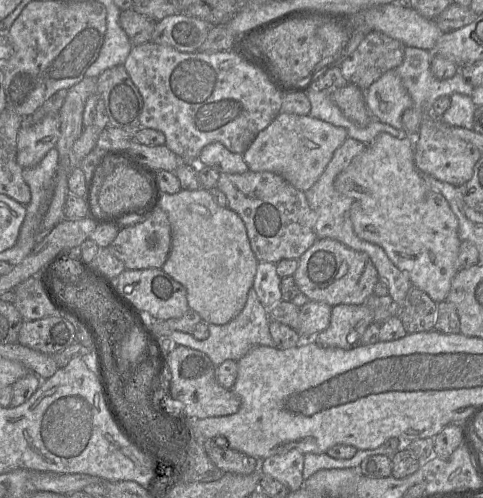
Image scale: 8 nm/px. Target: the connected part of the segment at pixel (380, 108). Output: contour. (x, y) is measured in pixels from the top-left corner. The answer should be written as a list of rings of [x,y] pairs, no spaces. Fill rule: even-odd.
[[[396,70],[387,71],[362,95],[373,116],[398,130],[403,129],[402,115],[413,100]]]

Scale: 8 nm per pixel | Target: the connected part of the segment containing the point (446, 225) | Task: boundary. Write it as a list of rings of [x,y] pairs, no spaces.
[[[385,132],[378,134],[372,142],[367,144],[365,150],[357,155],[352,162],[337,175],[334,180],[334,187],[338,192],[352,200],[350,218],[356,235],[362,240],[380,246],[386,252],[392,263],[408,275],[413,287],[425,292],[437,304],[445,301],[450,291],[451,282],[459,271],[458,255],[462,241],[458,233],[458,219],[444,196],[432,189],[421,177],[420,170],[414,163],[414,138],[407,135],[407,137],[400,139]]]

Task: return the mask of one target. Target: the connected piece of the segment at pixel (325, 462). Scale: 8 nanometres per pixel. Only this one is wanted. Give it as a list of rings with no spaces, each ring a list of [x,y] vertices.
[[[382,445],[373,450],[358,450],[351,459],[334,459],[326,453],[306,453],[304,454],[302,477],[305,481],[319,470],[358,468],[361,462],[369,456],[386,455],[391,458],[396,452],[398,451],[393,451]]]

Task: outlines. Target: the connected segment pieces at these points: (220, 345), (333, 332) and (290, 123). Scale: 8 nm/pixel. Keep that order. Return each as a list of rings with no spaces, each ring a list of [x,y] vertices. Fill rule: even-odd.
[[[252,287],[248,291],[247,300],[242,311],[235,318],[224,325],[208,324],[209,336],[207,339],[198,340],[191,333],[180,331],[172,332],[170,337],[176,345],[203,352],[216,367],[228,359],[238,362],[239,359],[256,346],[275,347],[269,332],[268,310],[268,308],[262,305]]]
[[[341,304],[332,307],[331,309],[331,317],[329,326],[322,332],[318,333],[311,340],[305,341],[314,341],[321,347],[326,348],[340,348],[344,350],[351,349],[357,345],[359,345],[360,339],[362,338],[364,332],[369,327],[369,325],[373,322],[373,313],[369,309],[366,304],[358,304],[358,305],[350,305],[350,304]]]
[[[280,112],[260,131],[242,154],[250,171],[272,172],[283,177],[296,189],[310,189],[324,172],[335,150],[346,140],[347,131],[308,115]]]

